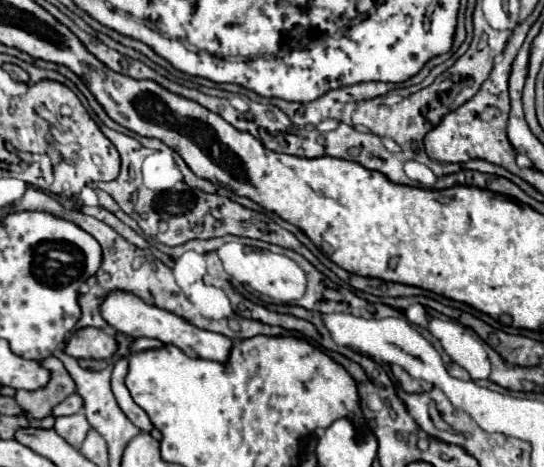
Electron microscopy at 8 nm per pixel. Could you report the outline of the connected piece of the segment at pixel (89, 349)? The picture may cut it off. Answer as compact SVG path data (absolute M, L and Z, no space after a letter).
M97 327L77 329L65 343L65 353L75 359L107 359L117 351L117 341Z

